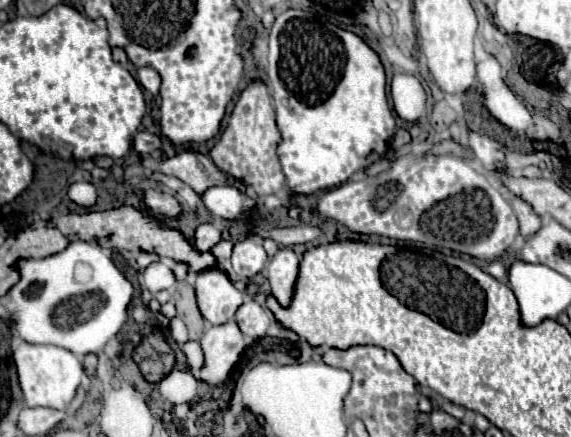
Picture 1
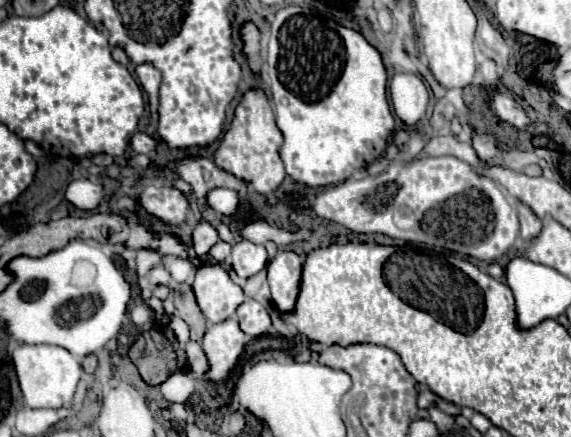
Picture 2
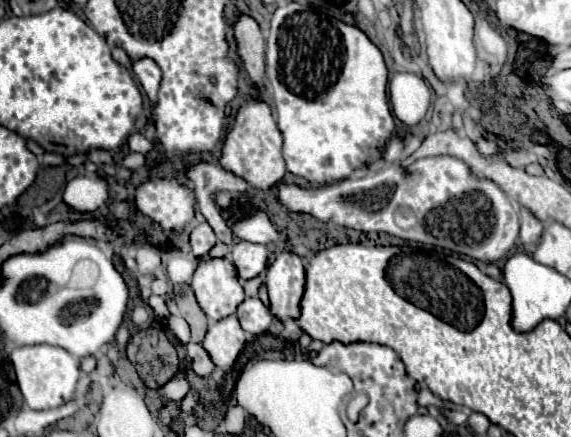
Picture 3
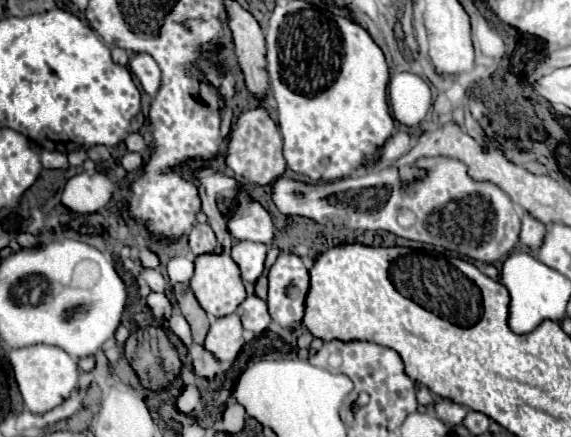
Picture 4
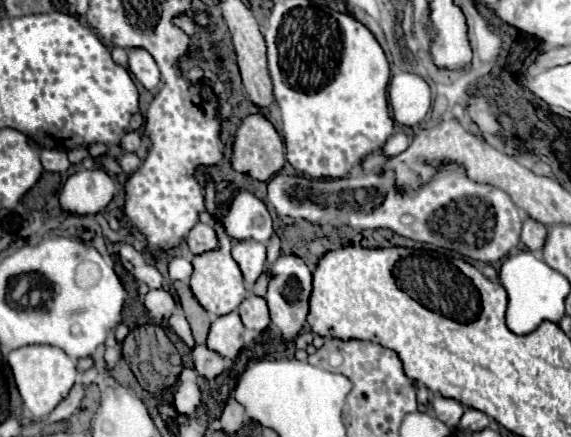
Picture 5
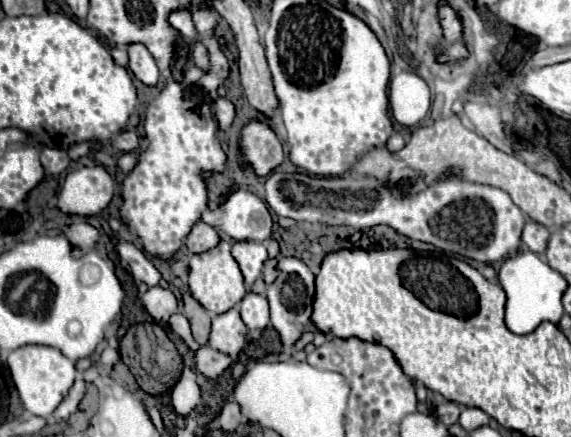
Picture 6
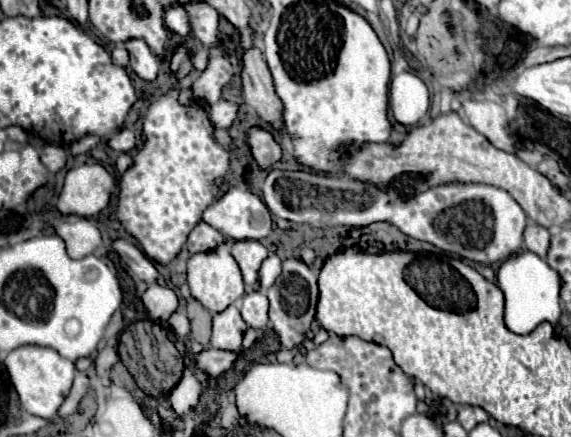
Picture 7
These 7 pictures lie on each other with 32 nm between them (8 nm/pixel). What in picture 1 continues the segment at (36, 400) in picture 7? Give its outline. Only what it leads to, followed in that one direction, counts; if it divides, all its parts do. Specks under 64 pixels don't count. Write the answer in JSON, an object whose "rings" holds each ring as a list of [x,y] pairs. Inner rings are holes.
{"rings":[[[22,342],[14,350],[14,362],[18,368],[22,392],[24,392],[24,404],[30,408],[46,406],[46,408],[66,410],[68,404],[76,398],[76,392],[84,378],[82,362],[72,352],[58,346],[40,346],[40,344]]]}

